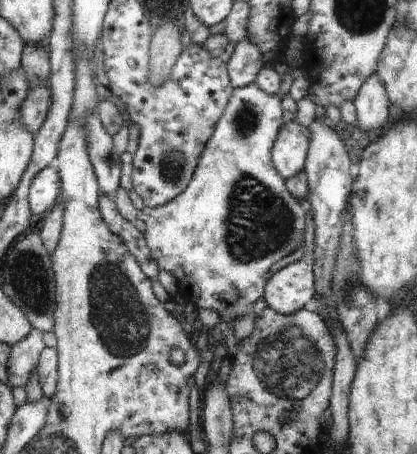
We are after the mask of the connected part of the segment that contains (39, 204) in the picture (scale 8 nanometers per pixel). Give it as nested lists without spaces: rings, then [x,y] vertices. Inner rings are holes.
[[[55,165],[42,169],[34,175],[28,191],[31,214],[43,217],[59,202],[61,183]]]

